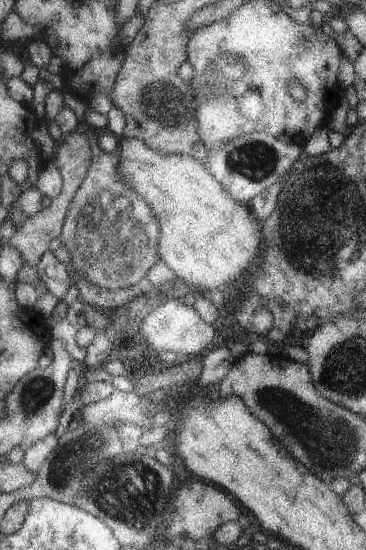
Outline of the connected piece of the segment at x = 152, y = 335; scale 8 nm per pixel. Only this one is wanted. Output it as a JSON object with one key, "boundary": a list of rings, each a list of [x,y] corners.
{"boundary":[[[163,299],[161,306],[142,317],[137,326],[151,348],[159,354],[173,351],[188,358],[201,357],[219,342],[215,326],[209,324],[193,305],[186,304],[184,299]]]}

